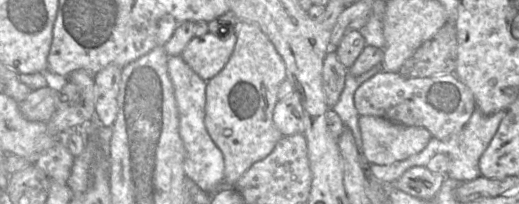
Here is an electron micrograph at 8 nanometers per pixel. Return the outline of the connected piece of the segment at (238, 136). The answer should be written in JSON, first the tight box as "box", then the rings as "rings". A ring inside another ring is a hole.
{"box":[204,21,286,187],"rings":[[[238,21],[235,36],[236,44],[229,61],[216,76],[206,82],[204,123],[212,141],[223,154],[226,187],[233,187],[254,163],[267,157],[283,136],[273,122],[273,110],[279,100],[279,86],[286,80],[284,61],[257,25]]]}

